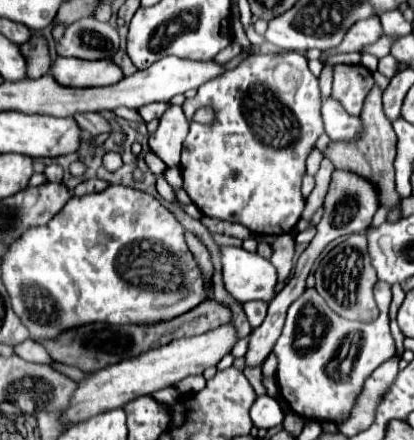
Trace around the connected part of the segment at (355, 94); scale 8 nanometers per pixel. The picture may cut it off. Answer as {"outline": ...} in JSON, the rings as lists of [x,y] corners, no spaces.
{"outline":[[[335,65],[331,96],[349,115],[359,115],[361,99],[365,99],[369,85],[373,85],[373,75],[363,65]]]}

